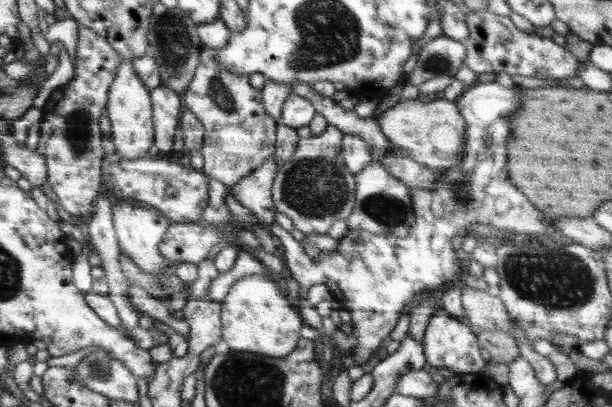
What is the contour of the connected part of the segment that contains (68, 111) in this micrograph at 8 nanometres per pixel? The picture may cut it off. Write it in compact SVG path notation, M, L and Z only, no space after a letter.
M78 24L78 41L76 47L76 60L73 62L74 76L66 84L61 85L50 93L48 100L42 108L41 139L36 153L41 155L47 165L48 184L57 198L61 207L72 216L80 219L91 218L93 203L97 200L99 185L101 185L101 159L103 159L103 147L101 147L101 127L99 117L103 115L105 103L109 103L110 87L118 77L119 65L124 58L114 50L113 45L98 32L91 28Z

